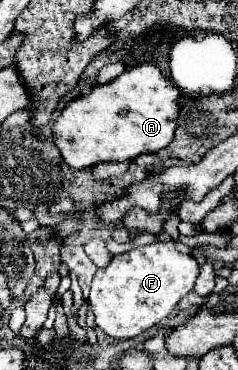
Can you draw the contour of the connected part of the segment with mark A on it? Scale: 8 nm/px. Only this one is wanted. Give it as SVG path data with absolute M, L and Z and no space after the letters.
M152 64L124 70L116 80L98 84L90 94L78 96L66 104L54 124L54 146L60 150L64 162L76 170L158 152L174 138L178 96L178 88Z

